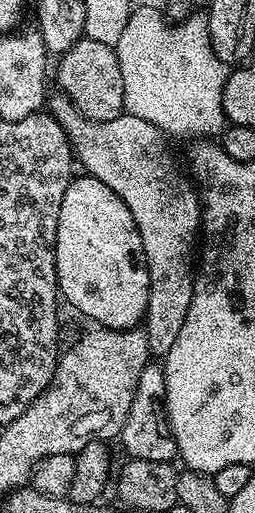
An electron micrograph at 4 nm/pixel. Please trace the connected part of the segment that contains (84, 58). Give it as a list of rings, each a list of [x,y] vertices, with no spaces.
[[[86,36],[79,39],[73,48],[58,55],[59,86],[69,101],[87,118],[95,122],[108,122],[124,113],[123,81],[121,80],[121,64],[115,55],[114,46],[106,46],[100,41]]]

